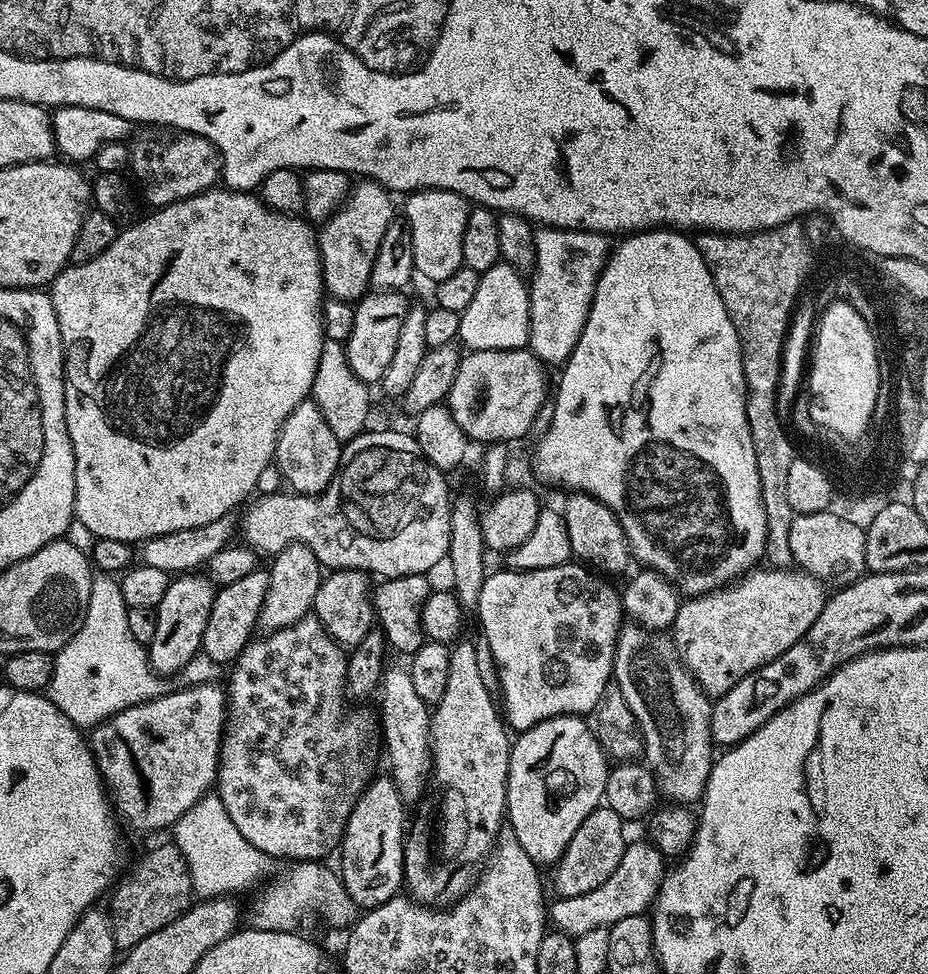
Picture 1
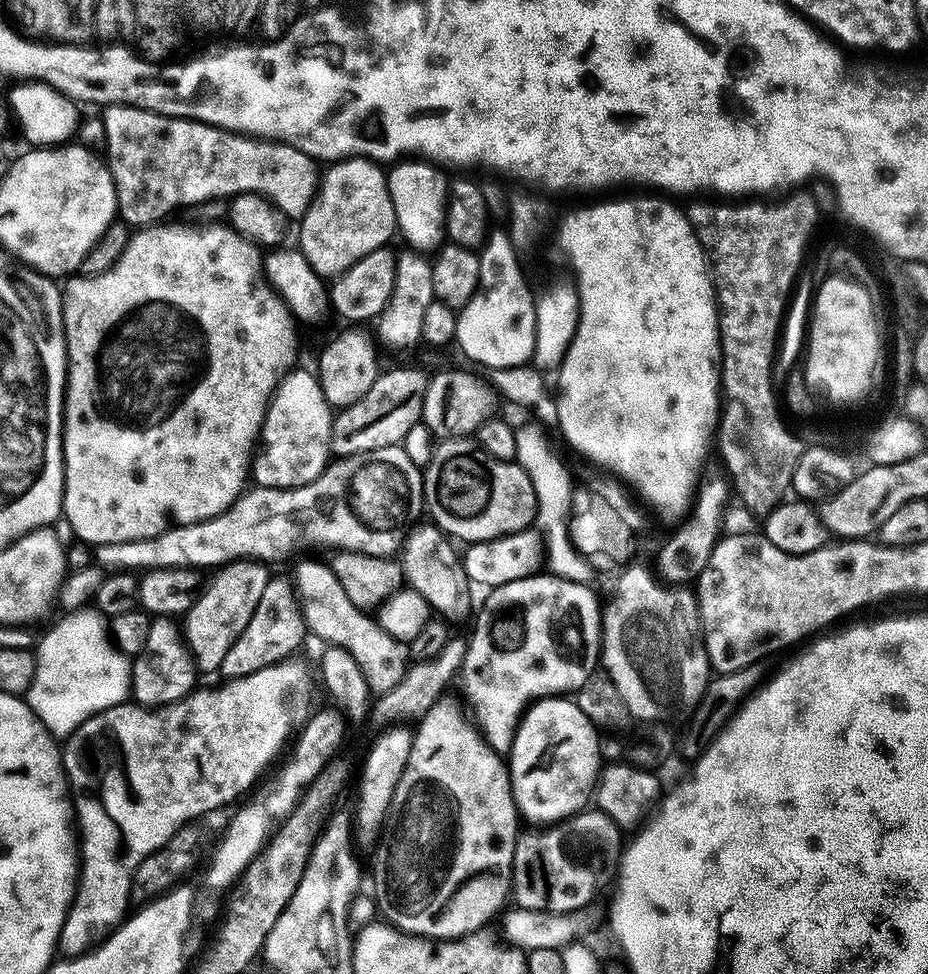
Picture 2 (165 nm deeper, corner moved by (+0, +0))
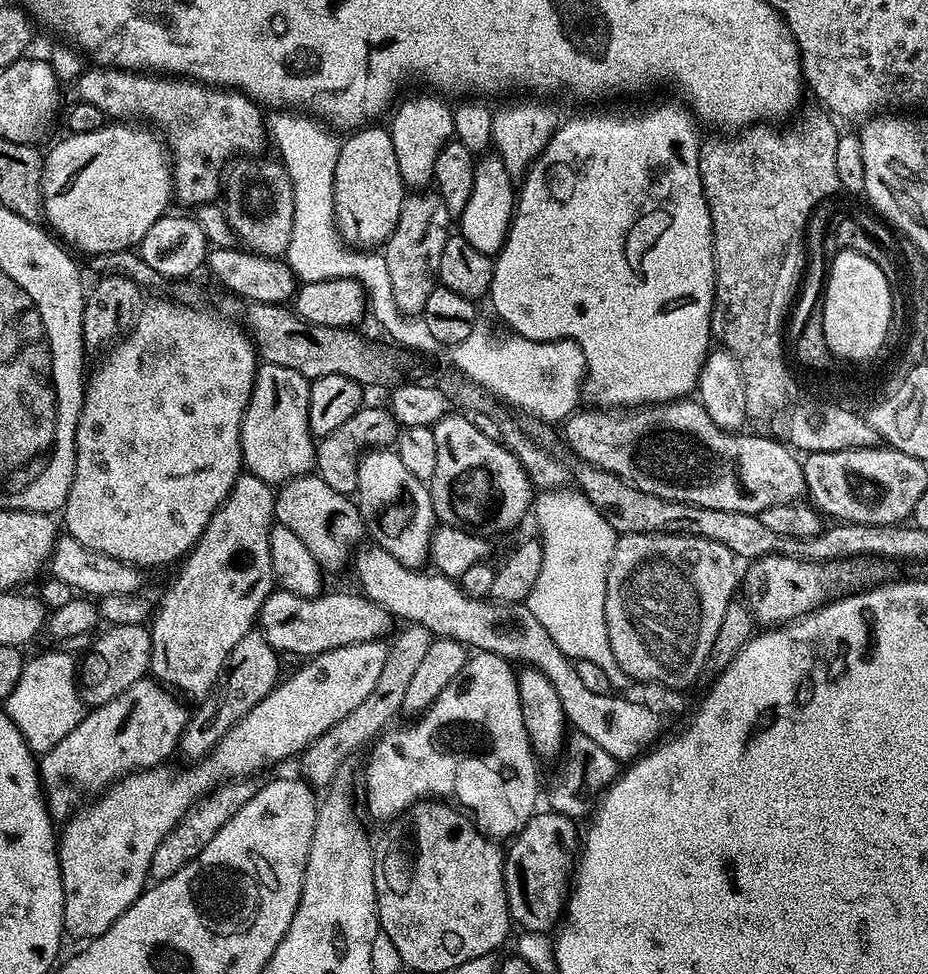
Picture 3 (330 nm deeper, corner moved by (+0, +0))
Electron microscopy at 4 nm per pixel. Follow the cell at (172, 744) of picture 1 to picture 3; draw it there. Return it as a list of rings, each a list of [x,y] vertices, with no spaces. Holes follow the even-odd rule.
[[[383,639],[367,640],[361,644],[338,646],[322,654],[305,659],[304,664],[293,676],[285,675],[262,702],[239,720],[226,735],[213,746],[212,751],[197,759],[193,768],[184,768],[175,772],[168,766],[153,766],[135,774],[129,774],[116,781],[88,809],[77,811],[63,825],[58,840],[60,853],[60,872],[64,891],[64,931],[69,937],[77,936],[80,942],[91,942],[102,935],[131,904],[144,893],[150,877],[150,858],[154,850],[178,826],[178,822],[196,804],[204,799],[219,784],[230,780],[252,778],[255,772],[276,764],[279,760],[299,757],[304,749],[317,740],[330,726],[342,722],[354,706],[358,706],[374,690],[378,674],[382,674],[385,665],[388,644]]]

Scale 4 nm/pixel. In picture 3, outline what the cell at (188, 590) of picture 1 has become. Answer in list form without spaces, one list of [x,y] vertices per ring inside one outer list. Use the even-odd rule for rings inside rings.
[[[145,678],[134,682],[130,690],[122,690],[118,698],[93,707],[84,719],[48,752],[39,757],[40,782],[44,790],[44,799],[53,821],[64,822],[77,811],[76,800],[71,796],[72,784],[84,792],[100,794],[117,780],[135,774],[143,769],[161,765],[168,755],[179,745],[180,736],[190,719],[189,709],[184,709],[185,701],[175,691],[161,686],[155,679]]]

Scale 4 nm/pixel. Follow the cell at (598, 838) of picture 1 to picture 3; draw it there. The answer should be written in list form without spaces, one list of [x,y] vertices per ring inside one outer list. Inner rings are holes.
[[[540,810],[520,825],[511,841],[512,849],[507,849],[504,885],[508,912],[525,932],[551,933],[565,911],[570,885],[574,880],[578,849],[582,844],[582,832],[576,826],[578,824],[575,819],[551,810]]]

